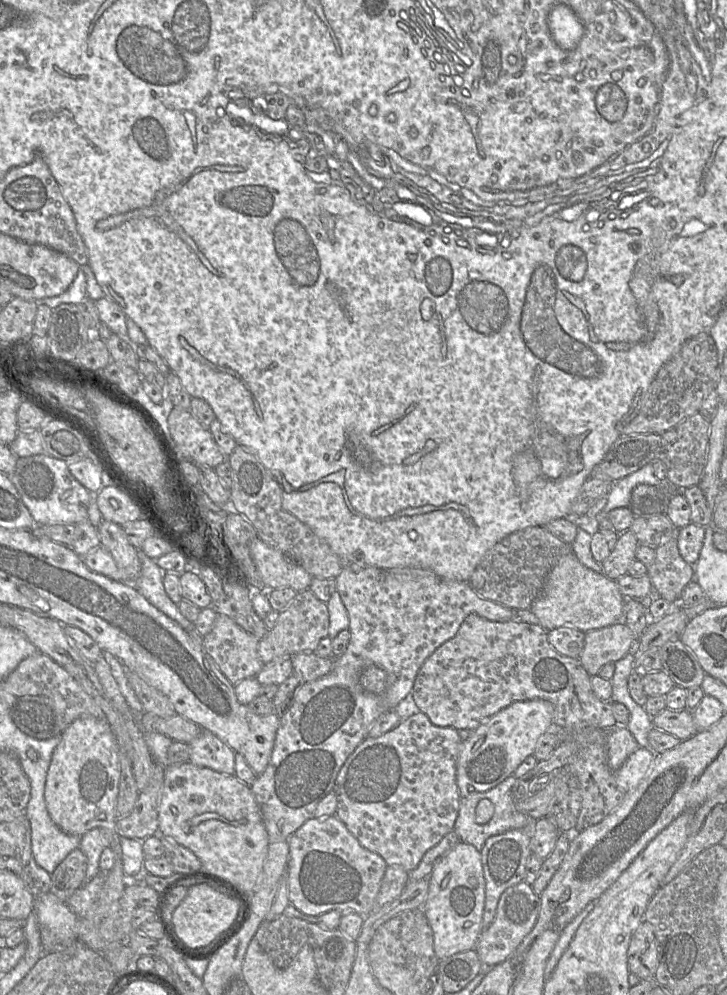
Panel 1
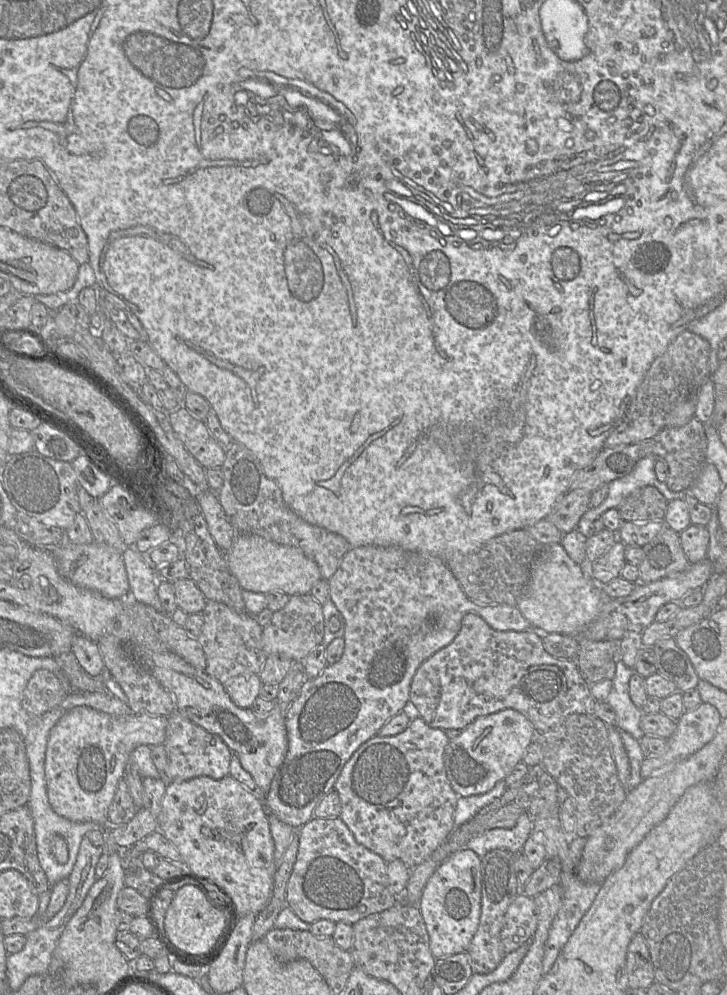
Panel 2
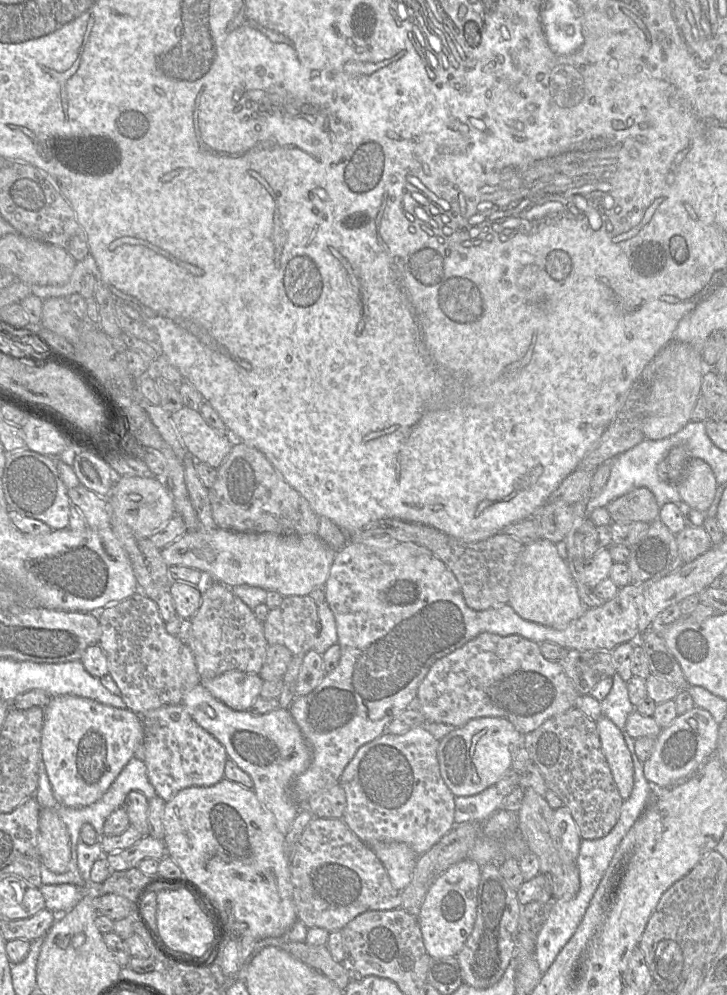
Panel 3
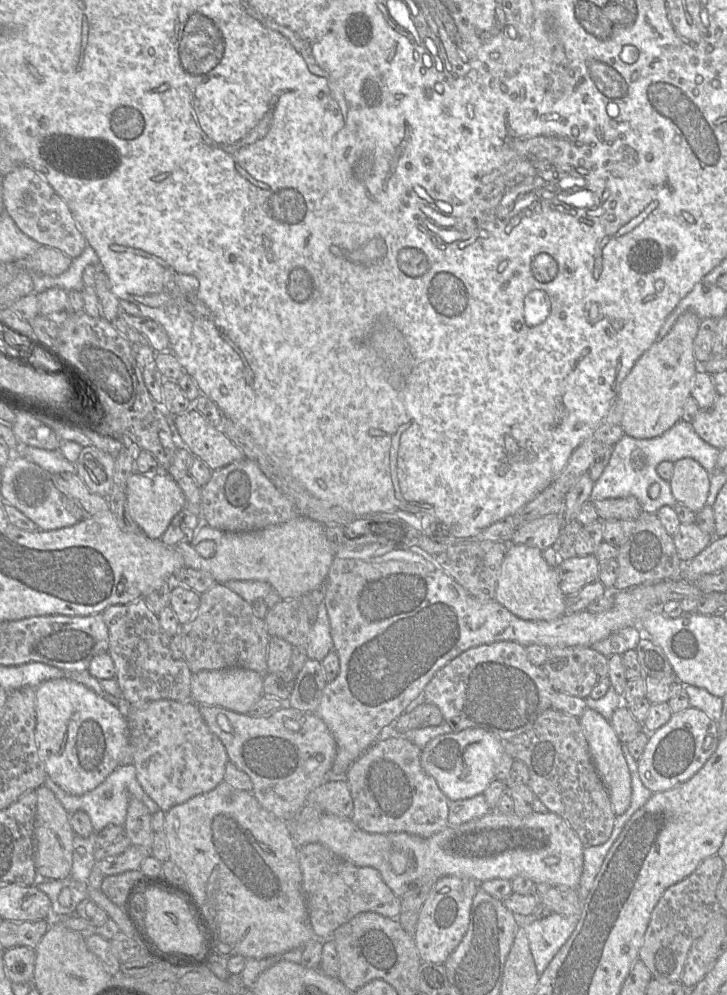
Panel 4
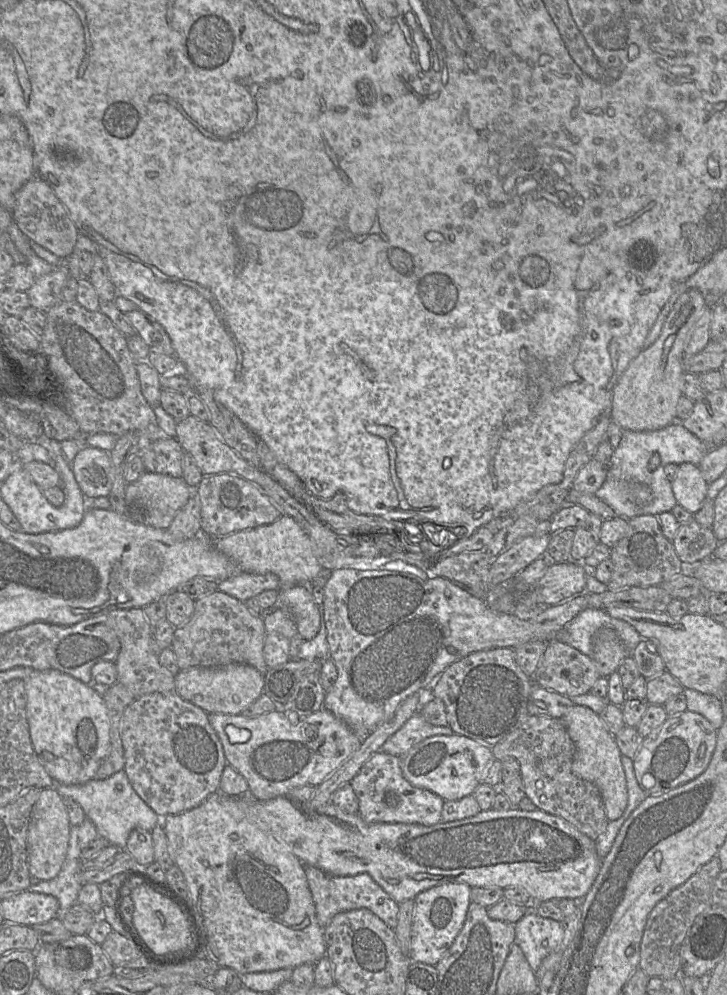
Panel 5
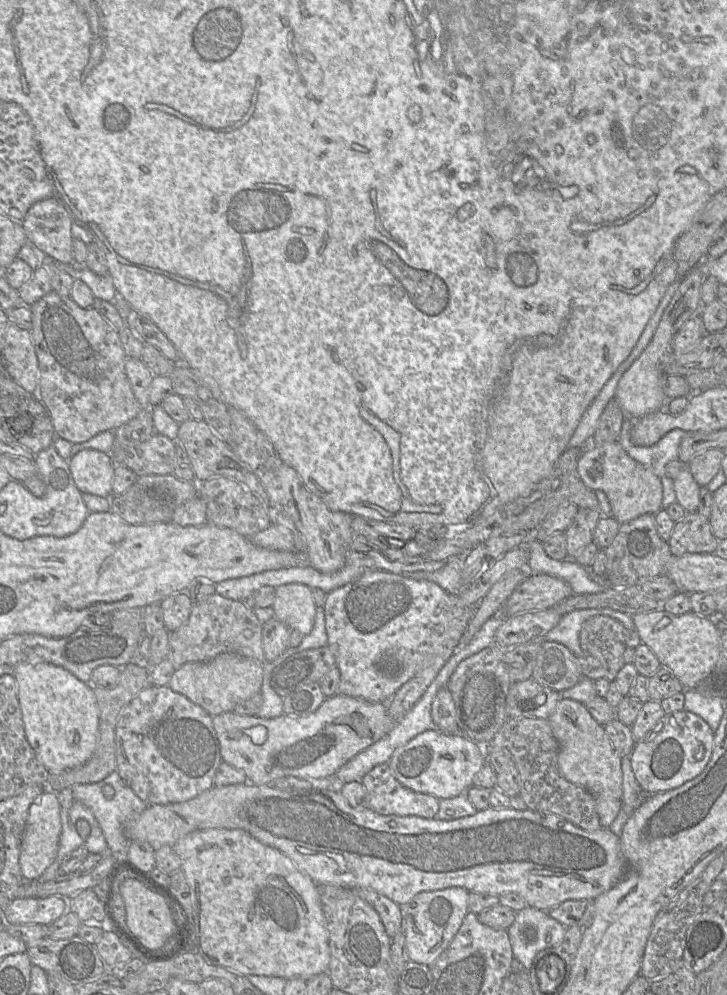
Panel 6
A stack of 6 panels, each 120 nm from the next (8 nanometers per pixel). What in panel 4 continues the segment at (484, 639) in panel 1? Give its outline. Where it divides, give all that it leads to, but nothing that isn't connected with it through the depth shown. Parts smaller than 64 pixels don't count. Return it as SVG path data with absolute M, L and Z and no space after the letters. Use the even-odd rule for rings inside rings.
M503 641L471 648L454 658L427 684L422 699L439 708L452 732L479 728L504 742L529 730L537 717L551 708L551 696L554 691L544 670L529 661L524 646L512 641Z

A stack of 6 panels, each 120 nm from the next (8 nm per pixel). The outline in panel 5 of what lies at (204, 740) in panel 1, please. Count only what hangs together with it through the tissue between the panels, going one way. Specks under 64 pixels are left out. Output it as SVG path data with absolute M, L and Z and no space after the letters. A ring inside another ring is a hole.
M154 692L135 698L124 710L120 723L120 734L125 758L124 771L128 777L129 783L139 797L160 818L165 818L169 815L180 814L191 810L203 803L209 796L219 791L221 775L227 763L222 743L208 720L208 713L206 713L202 708L183 699L179 694L177 694L177 692Z

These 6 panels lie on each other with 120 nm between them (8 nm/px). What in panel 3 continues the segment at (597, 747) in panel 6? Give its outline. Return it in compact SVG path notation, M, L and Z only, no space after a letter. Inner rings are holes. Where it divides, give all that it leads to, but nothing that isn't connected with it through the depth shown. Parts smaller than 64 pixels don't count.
M603 715L596 721L596 725L602 752L611 770L619 794L625 801L632 792L634 769L623 733L610 719Z

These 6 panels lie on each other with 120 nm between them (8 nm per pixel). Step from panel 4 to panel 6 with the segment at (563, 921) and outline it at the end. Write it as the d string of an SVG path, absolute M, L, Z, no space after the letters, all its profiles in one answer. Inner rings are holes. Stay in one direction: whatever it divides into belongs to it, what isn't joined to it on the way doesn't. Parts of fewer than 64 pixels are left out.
M532 907L519 910L507 929L513 958L529 971L535 956L544 949L559 945L565 932L566 927L546 911Z

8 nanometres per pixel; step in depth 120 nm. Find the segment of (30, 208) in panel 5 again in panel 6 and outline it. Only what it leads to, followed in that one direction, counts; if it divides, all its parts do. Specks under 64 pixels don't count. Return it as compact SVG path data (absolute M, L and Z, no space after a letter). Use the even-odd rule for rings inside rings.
M55 195L33 204L21 222L28 242L63 263L73 262L72 223L70 211Z

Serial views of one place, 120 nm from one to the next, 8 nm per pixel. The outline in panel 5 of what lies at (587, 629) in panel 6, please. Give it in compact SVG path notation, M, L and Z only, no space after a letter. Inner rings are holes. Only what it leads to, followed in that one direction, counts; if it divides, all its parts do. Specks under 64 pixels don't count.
M603 627L591 638L592 659L601 677L609 677L618 671L621 663L631 654L614 629Z

